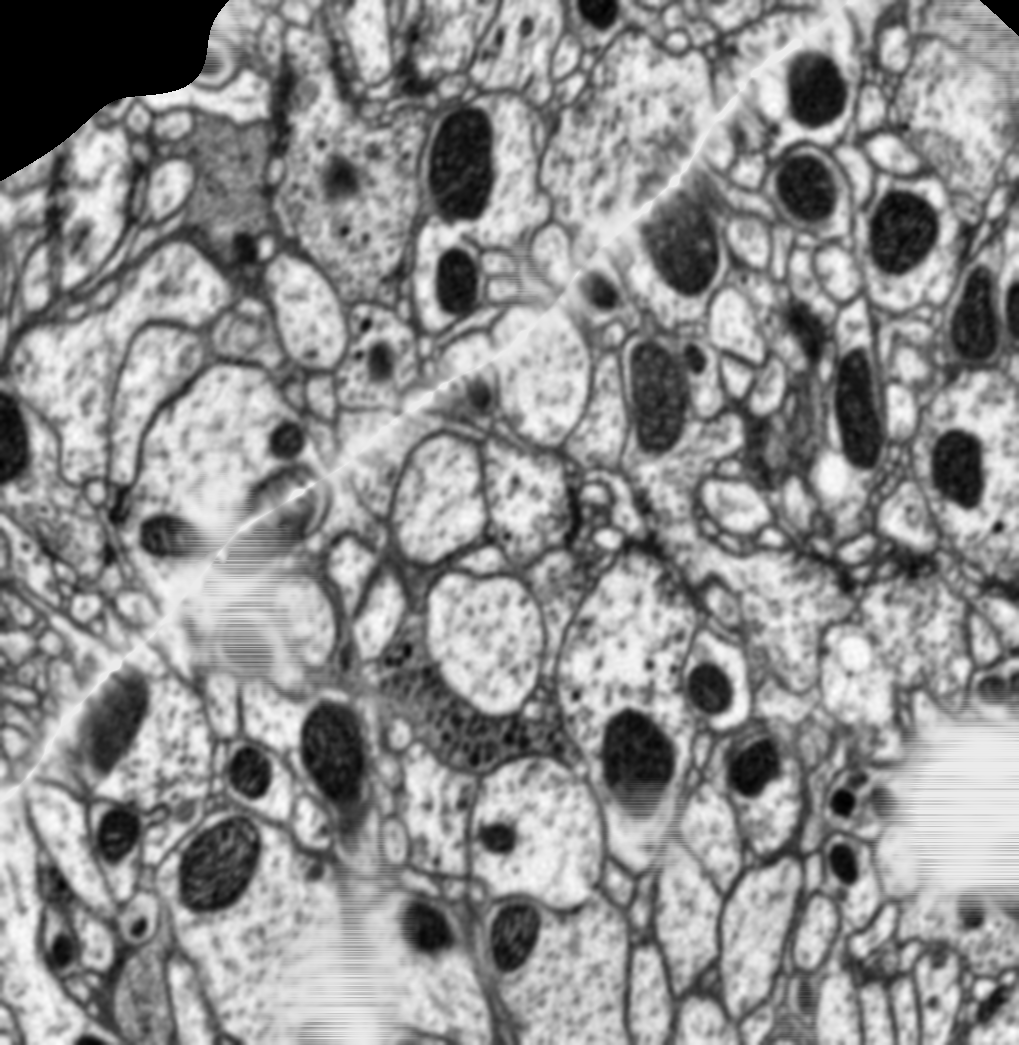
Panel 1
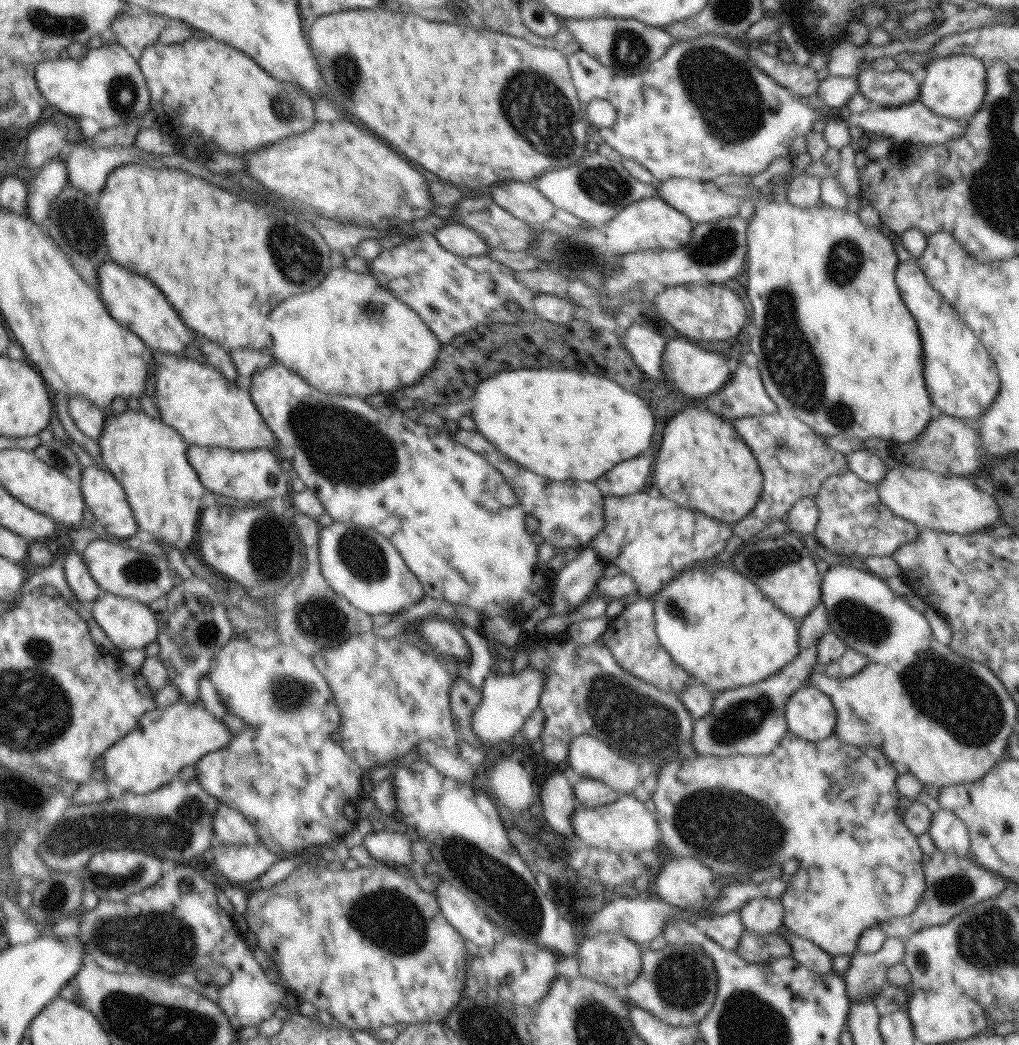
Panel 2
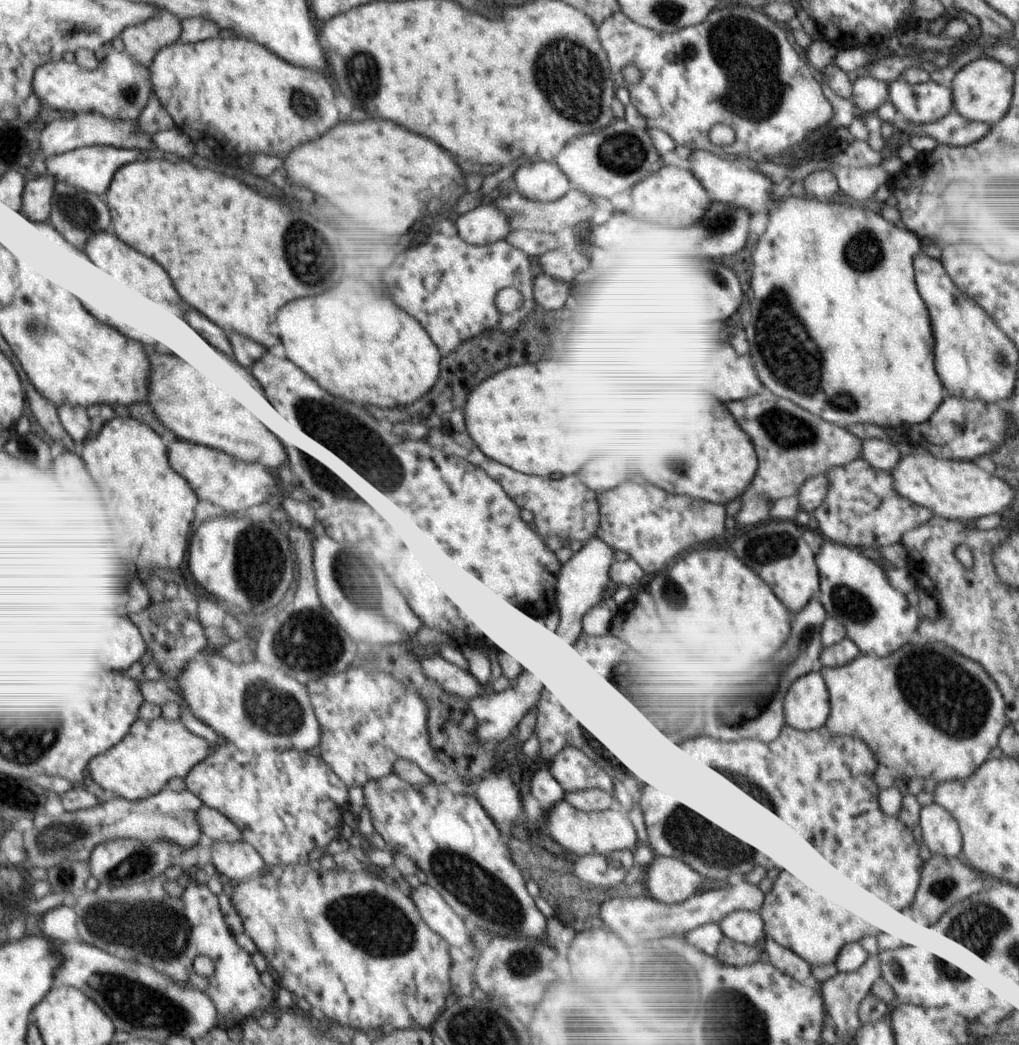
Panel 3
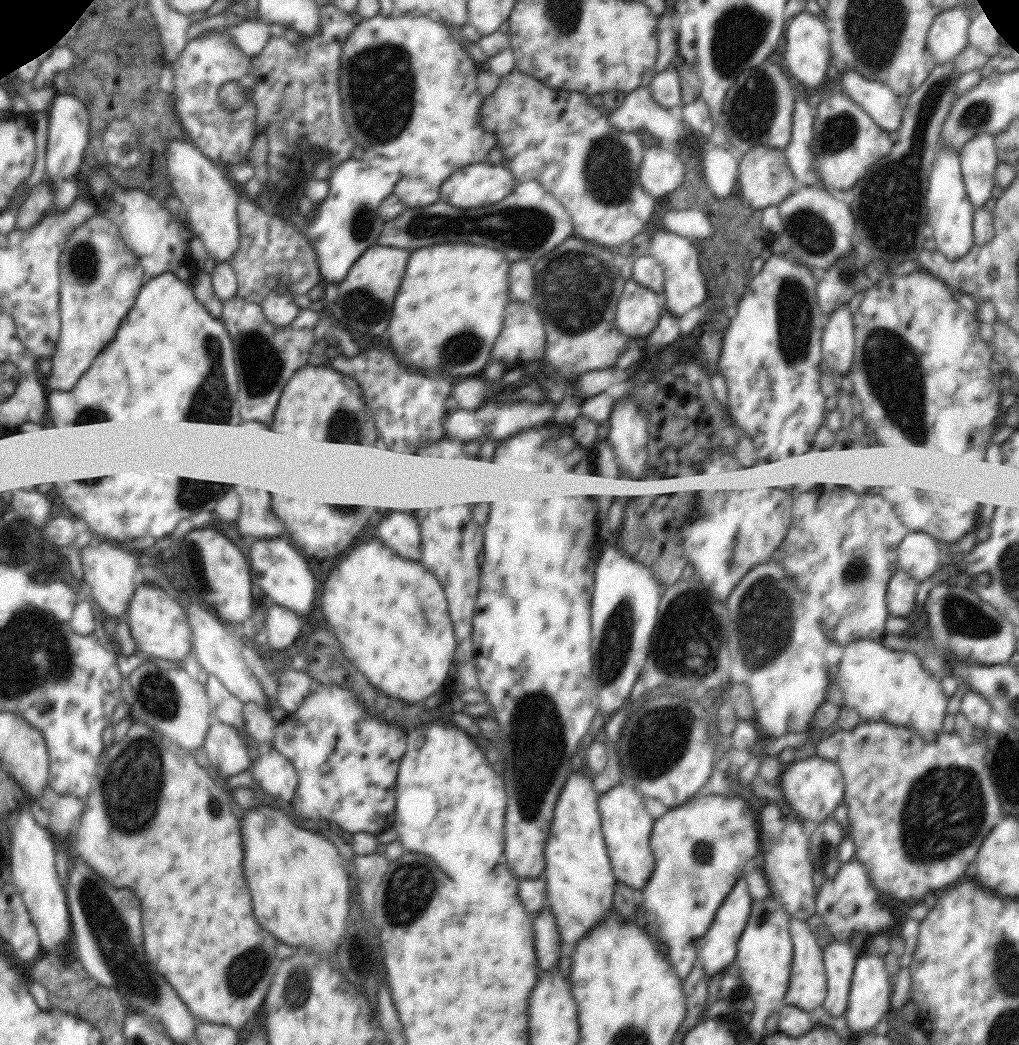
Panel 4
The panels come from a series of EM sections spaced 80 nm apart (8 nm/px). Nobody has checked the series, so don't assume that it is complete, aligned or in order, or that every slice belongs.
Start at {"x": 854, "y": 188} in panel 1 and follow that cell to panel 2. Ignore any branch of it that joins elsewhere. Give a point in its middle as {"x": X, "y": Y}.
{"x": 664, "y": 1040}

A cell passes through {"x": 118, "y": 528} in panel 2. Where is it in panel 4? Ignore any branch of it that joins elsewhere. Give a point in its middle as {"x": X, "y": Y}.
{"x": 721, "y": 940}

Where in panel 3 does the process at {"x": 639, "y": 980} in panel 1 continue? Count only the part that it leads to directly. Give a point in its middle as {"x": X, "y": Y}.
{"x": 137, "y": 278}

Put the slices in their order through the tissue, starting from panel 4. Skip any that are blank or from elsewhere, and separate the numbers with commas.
4, 3, 2, 1

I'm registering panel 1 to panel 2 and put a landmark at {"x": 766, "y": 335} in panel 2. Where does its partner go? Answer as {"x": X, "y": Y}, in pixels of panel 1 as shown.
{"x": 286, "y": 545}

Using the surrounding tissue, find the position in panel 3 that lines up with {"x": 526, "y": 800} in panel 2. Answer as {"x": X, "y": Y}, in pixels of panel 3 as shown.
{"x": 515, "y": 807}

